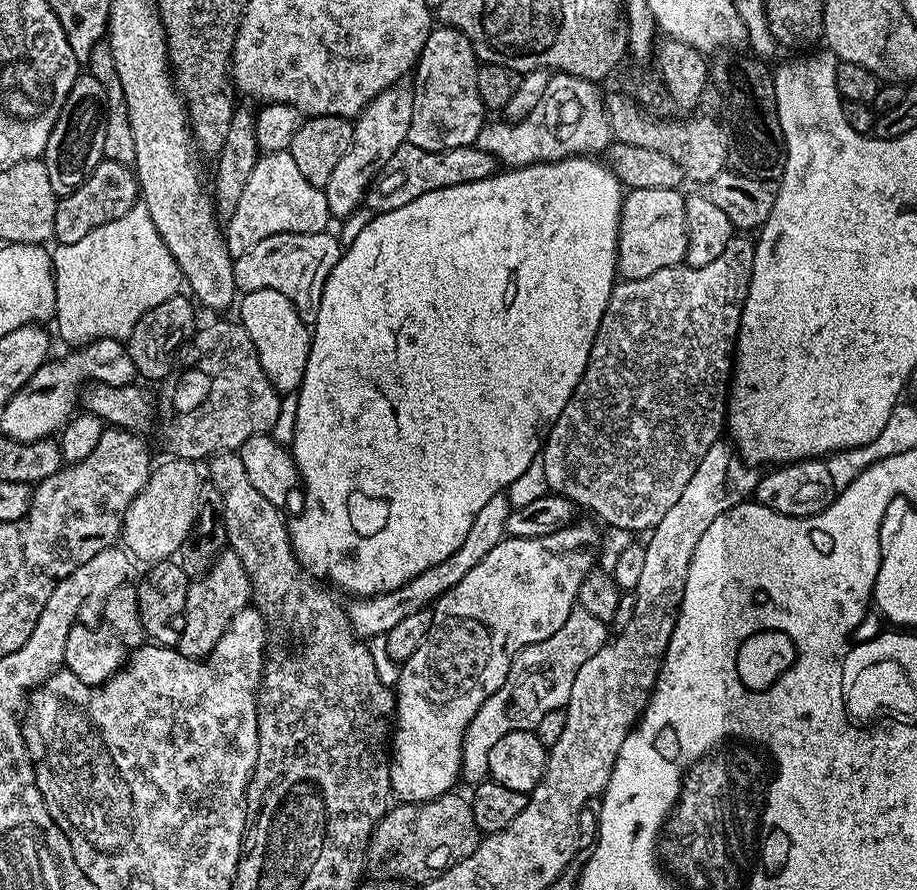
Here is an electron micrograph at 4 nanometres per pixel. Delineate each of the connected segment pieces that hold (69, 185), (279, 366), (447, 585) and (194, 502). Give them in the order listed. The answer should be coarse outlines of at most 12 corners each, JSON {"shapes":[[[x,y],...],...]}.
{"shapes":[[[77,75],[42,157],[57,197],[104,159],[98,78]],[[276,290],[241,297],[268,380],[295,393],[305,376],[309,325]],[[507,495],[478,510],[450,558],[346,608],[352,631],[383,638],[435,605],[505,539]],[[157,463],[124,515],[137,561],[170,560],[188,543],[202,472]]]}

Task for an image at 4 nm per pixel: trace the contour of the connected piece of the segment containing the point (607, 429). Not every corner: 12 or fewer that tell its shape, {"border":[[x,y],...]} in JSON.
{"border":[[756,253],[621,279],[542,444],[647,533],[726,428]]}

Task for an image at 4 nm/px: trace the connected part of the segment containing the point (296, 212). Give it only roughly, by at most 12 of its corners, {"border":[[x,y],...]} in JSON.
{"border":[[264,152],[226,222],[228,252],[329,227],[322,188]]}

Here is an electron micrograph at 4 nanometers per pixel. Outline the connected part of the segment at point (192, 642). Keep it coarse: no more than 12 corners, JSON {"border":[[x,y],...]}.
{"border":[[221,552],[188,585],[180,653],[211,656],[249,607],[242,558]]}

